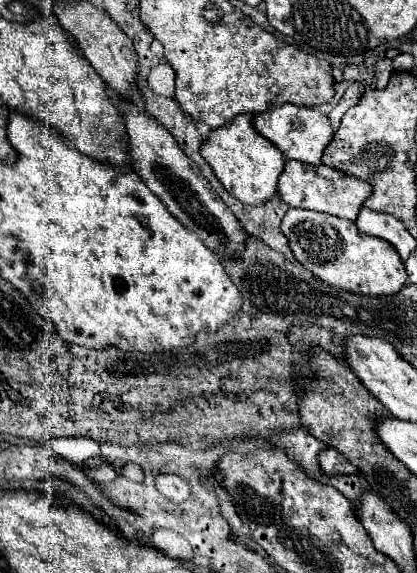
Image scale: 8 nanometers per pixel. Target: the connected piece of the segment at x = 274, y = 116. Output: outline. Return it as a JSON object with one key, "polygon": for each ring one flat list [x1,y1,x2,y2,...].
{"polygon":[[282,104,278,108,272,108,254,116,254,126,288,160,298,160,312,166,320,164,322,152,332,142,332,136,334,136,332,122,326,114,322,114,318,108,306,108,306,106,294,106,294,104]]}

